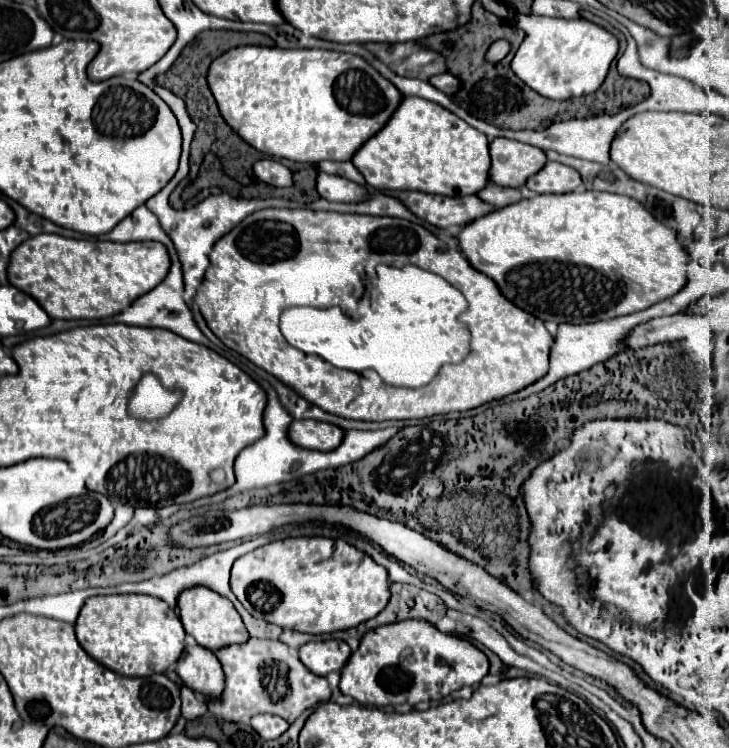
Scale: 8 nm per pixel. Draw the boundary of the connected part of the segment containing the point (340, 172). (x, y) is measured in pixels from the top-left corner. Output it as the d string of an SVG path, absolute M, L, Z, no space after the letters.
M319 162L317 166L319 166L321 172L329 172L329 174L335 174L335 176L343 176L343 178L353 180L357 184L365 184L361 172L351 162Z

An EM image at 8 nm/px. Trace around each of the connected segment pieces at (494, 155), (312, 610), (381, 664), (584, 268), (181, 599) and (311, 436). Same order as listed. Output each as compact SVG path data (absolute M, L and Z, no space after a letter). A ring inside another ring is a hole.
M495 138L489 142L491 168L489 180L505 188L521 188L529 176L545 166L545 152L507 138Z
M297 536L269 542L245 556L237 558L231 570L231 590L237 600L255 616L297 632L325 634L335 630L353 628L365 620L377 616L389 602L389 578L387 570L373 562L371 556L345 540L333 540L325 536Z
M403 620L397 624L369 630L361 638L359 648L351 654L351 658L341 670L339 688L343 694L355 698L359 704L365 704L365 706L377 706L377 708L389 706L389 704L391 706L397 706L397 704L417 706L421 702L443 700L451 692L461 690L463 686L477 686L487 672L489 672L487 656L469 640L463 640L453 634L443 634L427 620Z
M569 192L569 194L539 194L533 196L529 200L519 200L515 204L509 204L505 208L499 210L491 210L485 216L465 224L461 228L461 232L457 234L459 240L459 248L461 254L467 258L467 262L481 274L489 276L499 292L513 302L517 308L537 316L539 320L551 320L551 322L571 322L571 324L581 324L581 322L597 322L603 318L617 318L617 316L625 316L637 310L645 310L653 304L657 304L661 298L669 298L673 296L673 292L679 292L685 286L687 280L687 262L689 256L685 256L685 248L679 244L677 236L673 236L673 232L669 232L669 228L661 228L661 224L657 224L653 220L653 216L649 216L645 212L645 208L641 208L641 204L637 204L635 200L629 200L627 196L617 196L617 194L609 194L609 192Z
M205 586L185 588L177 596L177 608L179 608L181 622L185 626L185 632L189 636L193 636L197 640L197 644L201 644L209 650L223 648L225 644L239 644L239 642L245 642L249 638L249 634L243 626L243 620L241 620L239 612L235 610L235 606L231 604L231 600L213 592L211 588L205 588Z
M293 420L289 426L289 440L309 450L333 450L341 444L343 434L341 428L319 420Z

